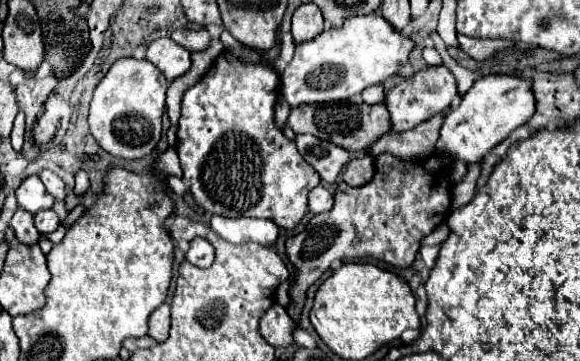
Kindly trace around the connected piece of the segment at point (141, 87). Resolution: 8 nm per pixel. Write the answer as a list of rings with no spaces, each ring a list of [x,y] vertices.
[[[123,57],[113,63],[97,85],[89,109],[89,127],[97,143],[111,155],[139,159],[149,155],[161,137],[161,115],[165,111],[165,91],[169,83],[149,61]]]

